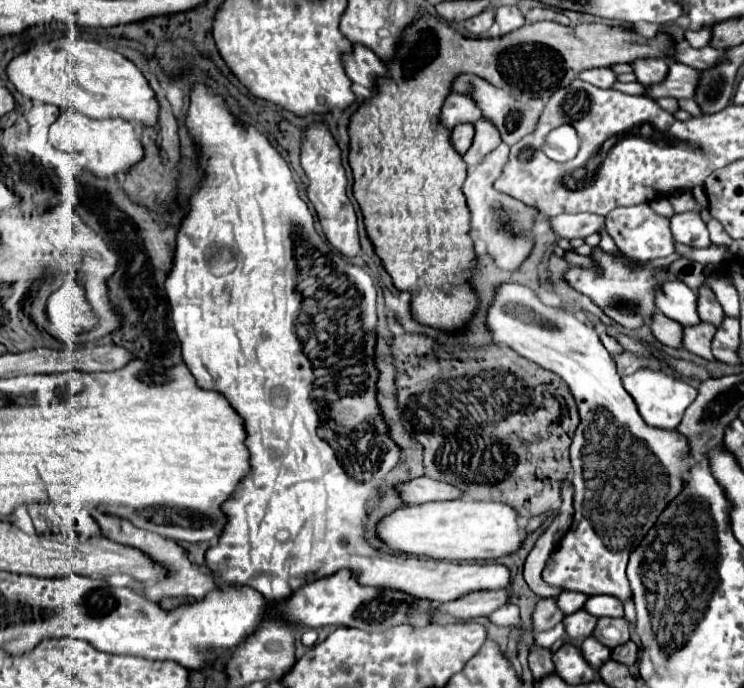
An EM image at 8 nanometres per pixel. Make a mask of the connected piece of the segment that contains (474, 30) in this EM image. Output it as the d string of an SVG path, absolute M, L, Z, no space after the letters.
M488 7L488 9L484 9L478 17L466 19L464 25L466 25L468 33L472 33L472 35L476 35L476 37L482 37L482 35L492 27L492 23L494 23L494 13L496 13L496 11L494 11L492 7Z

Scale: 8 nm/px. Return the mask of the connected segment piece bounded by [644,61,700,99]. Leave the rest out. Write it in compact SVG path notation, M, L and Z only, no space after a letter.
M672 61L668 67L668 75L664 77L662 83L646 87L646 97L650 99L660 99L660 97L674 97L674 99L684 99L684 97L694 97L696 83L698 83L698 69L692 69L688 65Z

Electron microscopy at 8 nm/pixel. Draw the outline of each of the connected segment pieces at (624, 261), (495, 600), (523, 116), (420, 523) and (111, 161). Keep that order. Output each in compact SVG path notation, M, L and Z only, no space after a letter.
M594 247L590 253L590 259L596 263L596 269L584 269L580 265L570 265L564 279L566 283L588 295L612 321L626 329L640 329L646 325L646 321L652 321L652 315L656 313L654 297L662 289L666 281L678 281L674 273L670 273L668 267L642 267L642 261L632 261L626 255L614 257L604 253L600 247Z
M498 589L498 591L474 591L468 593L456 601L442 603L438 609L444 609L446 613L460 617L460 619L470 619L470 617L488 617L496 609L504 607L510 601L510 591Z
M460 75L454 85L452 85L452 91L454 93L466 93L466 95L472 95L478 103L478 107L482 109L482 115L486 119L490 119L502 133L502 141L508 143L508 145L514 145L518 143L524 135L532 133L538 125L538 117L542 115L542 109L544 109L544 101L542 99L528 99L528 101L518 101L514 99L512 95L504 93L502 89L490 85L488 81L476 77L476 75Z
M466 499L404 505L380 521L378 533L392 551L448 561L498 559L518 551L524 541L520 535L516 509L494 501Z
M64 109L60 117L50 125L50 143L56 149L70 153L76 163L98 177L122 177L134 163L144 155L136 127L120 117L110 117L104 121L94 121L78 111Z

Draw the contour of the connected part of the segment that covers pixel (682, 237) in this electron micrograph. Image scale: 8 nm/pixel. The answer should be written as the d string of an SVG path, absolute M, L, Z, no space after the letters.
M686 211L672 217L672 235L676 241L690 247L710 247L706 223L700 217L700 211Z

